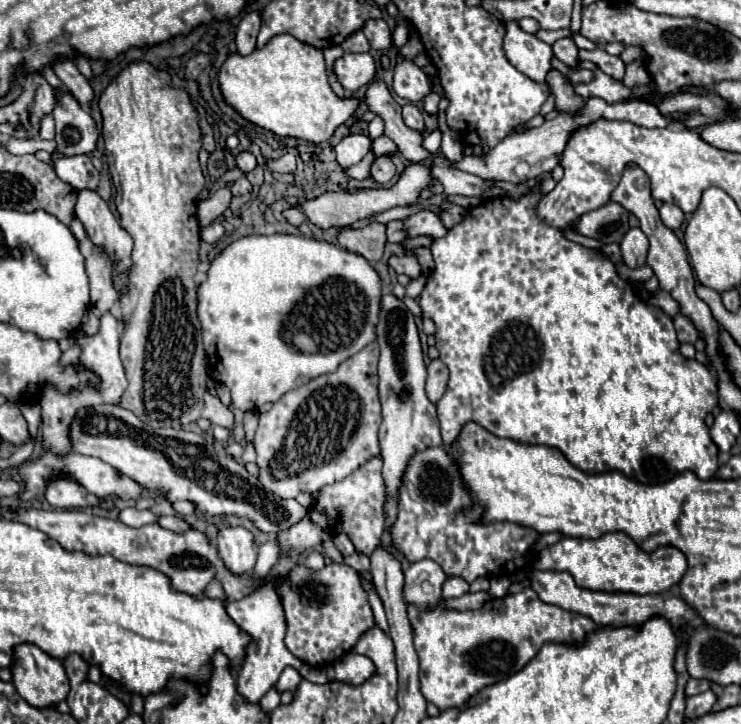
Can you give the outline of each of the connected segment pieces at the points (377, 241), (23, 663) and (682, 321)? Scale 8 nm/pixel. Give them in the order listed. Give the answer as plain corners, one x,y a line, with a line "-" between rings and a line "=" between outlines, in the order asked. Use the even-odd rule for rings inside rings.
370,222
364,228
340,228
338,230
338,244
350,252
364,256
370,264
378,262
384,254
386,246
386,224
=
26,642
26,644
14,646
14,660
12,660
10,672
12,672
12,684
16,686
18,694
36,708
54,706
56,702
66,700
66,696
68,696
68,678
66,678
62,662
58,658
46,654
44,650
40,650
34,644
=
676,314
674,316
674,328
676,328
676,334
678,334
678,342
688,342
688,344
694,344
698,340
698,332
696,328
692,328
692,320
688,320
686,316
680,316

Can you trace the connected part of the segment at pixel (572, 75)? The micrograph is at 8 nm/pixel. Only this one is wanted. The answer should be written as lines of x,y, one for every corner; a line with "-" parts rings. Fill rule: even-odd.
556,57
552,60
552,66
563,74
567,75
573,84
588,83
593,79
593,71
588,69
576,70
572,67
566,66

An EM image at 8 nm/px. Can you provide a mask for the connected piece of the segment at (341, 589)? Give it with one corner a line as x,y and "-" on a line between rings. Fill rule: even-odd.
298,564
292,576
280,584
280,598
284,600
288,624
286,648
310,666
324,666
338,660
374,624
372,608
358,574
346,564
326,564
320,572

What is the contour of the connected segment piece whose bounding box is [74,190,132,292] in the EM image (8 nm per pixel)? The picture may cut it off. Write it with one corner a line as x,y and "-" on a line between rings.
78,190
76,218
84,224
90,240
102,246
114,260
114,284
118,292
126,290
126,270
130,268
132,238
110,212
108,204
100,198
96,190

